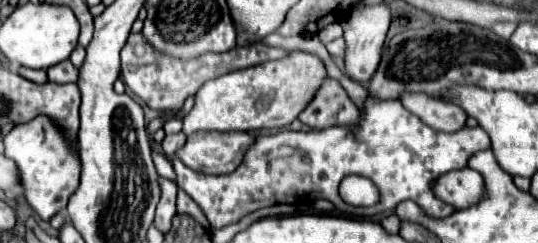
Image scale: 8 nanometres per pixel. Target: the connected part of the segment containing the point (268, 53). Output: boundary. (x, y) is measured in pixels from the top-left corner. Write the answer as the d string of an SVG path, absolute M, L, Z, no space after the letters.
M131 34L121 54L121 76L125 84L135 92L135 96L139 96L149 108L155 108L161 112L177 112L183 106L185 98L195 94L207 80L223 76L233 70L249 68L253 64L277 60L277 58L283 58L285 54L287 50L283 48L273 48L259 42L259 44L251 44L243 48L235 46L223 54L203 54L195 60L175 60L175 58L167 58L165 54L157 52L153 46L143 42L143 34Z

